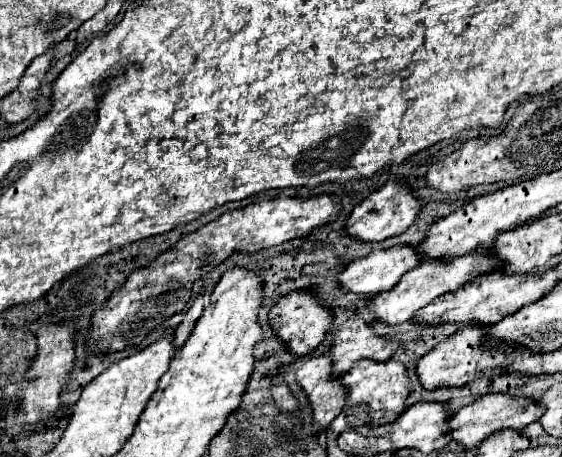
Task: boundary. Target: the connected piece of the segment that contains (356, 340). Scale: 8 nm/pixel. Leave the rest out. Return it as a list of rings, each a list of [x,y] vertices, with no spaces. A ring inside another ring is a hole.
[[[353,317],[339,325],[333,333],[333,343],[329,349],[329,357],[333,361],[331,377],[341,377],[355,361],[361,359],[389,361],[395,349],[395,341],[377,337],[371,325],[367,325],[361,317]]]

